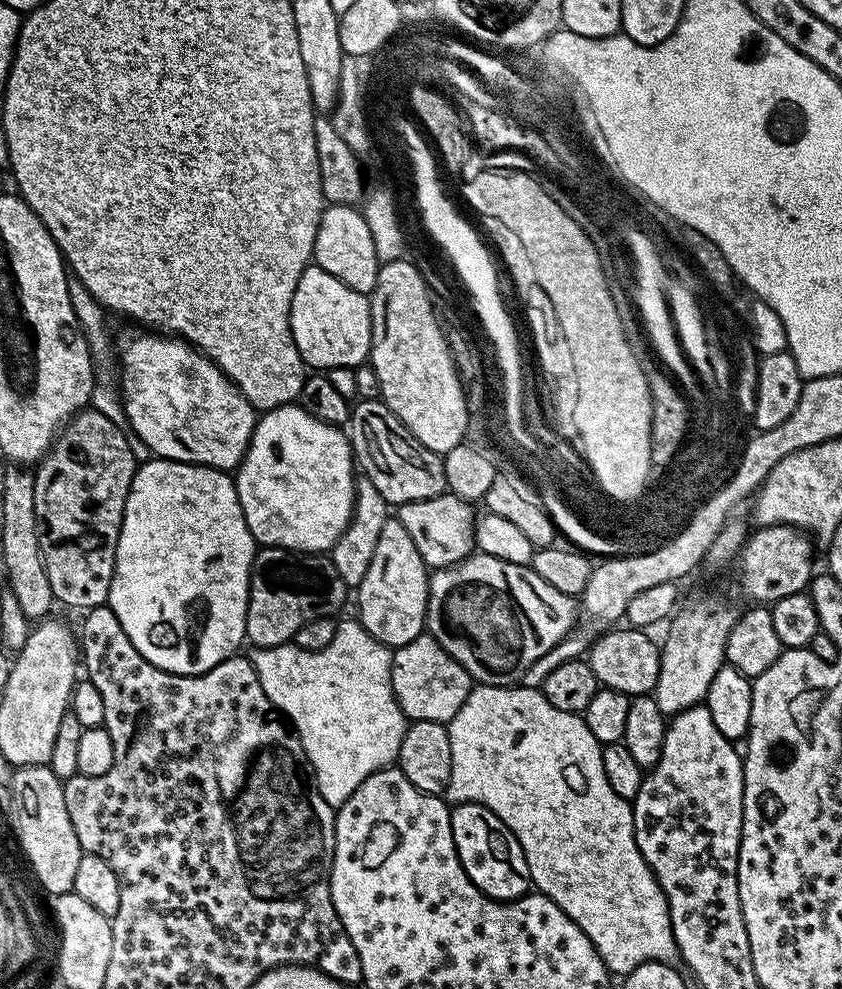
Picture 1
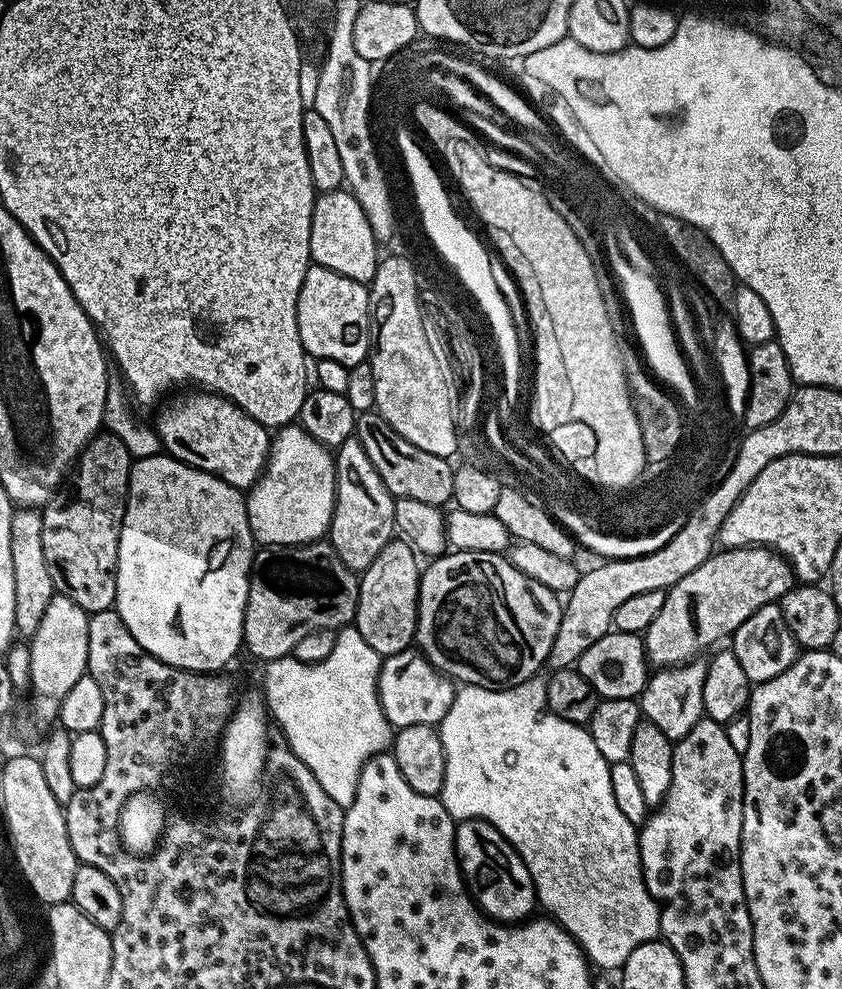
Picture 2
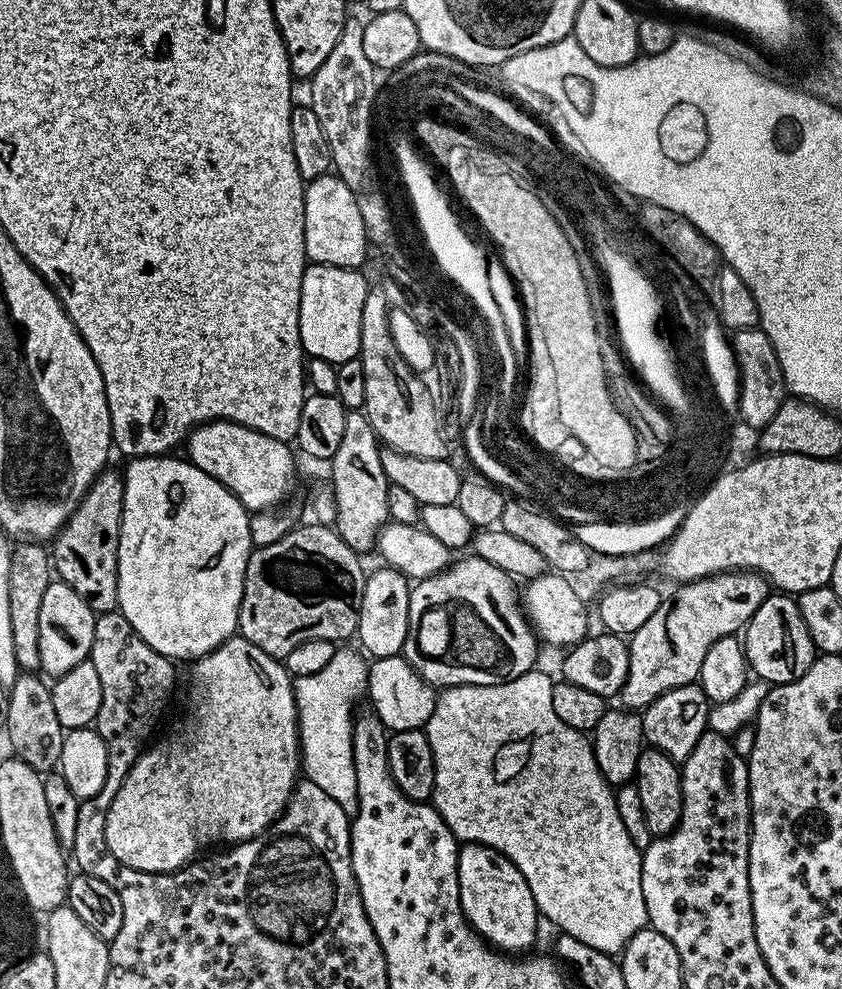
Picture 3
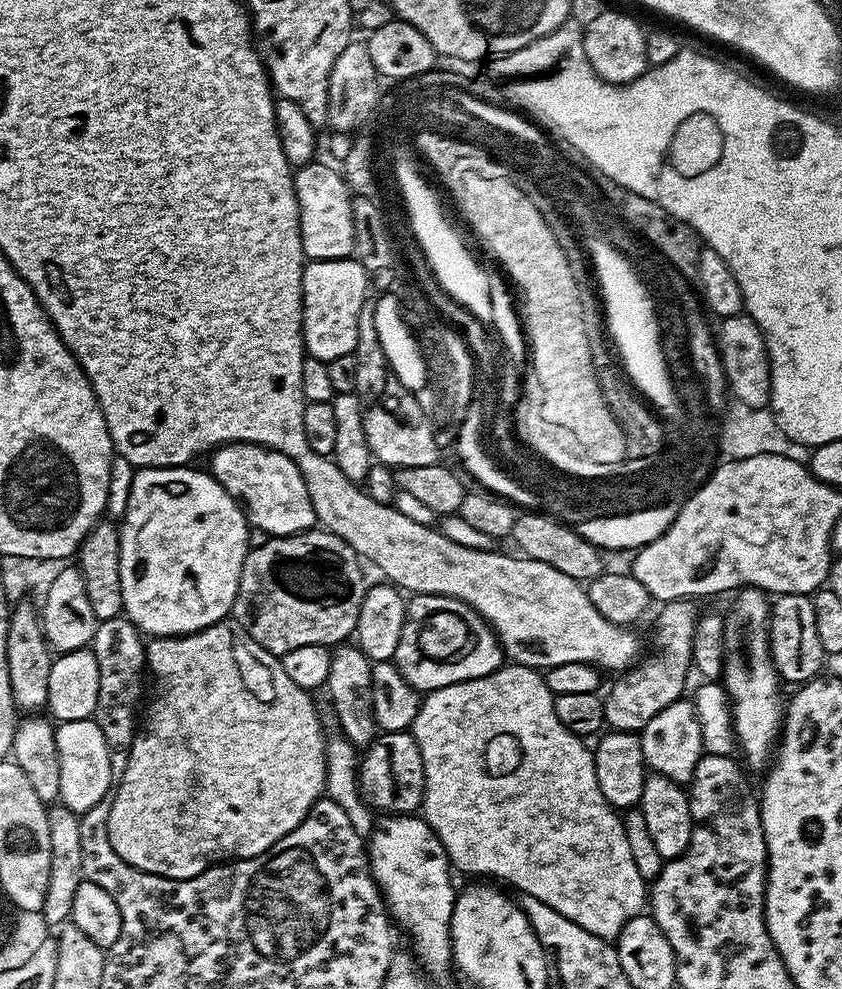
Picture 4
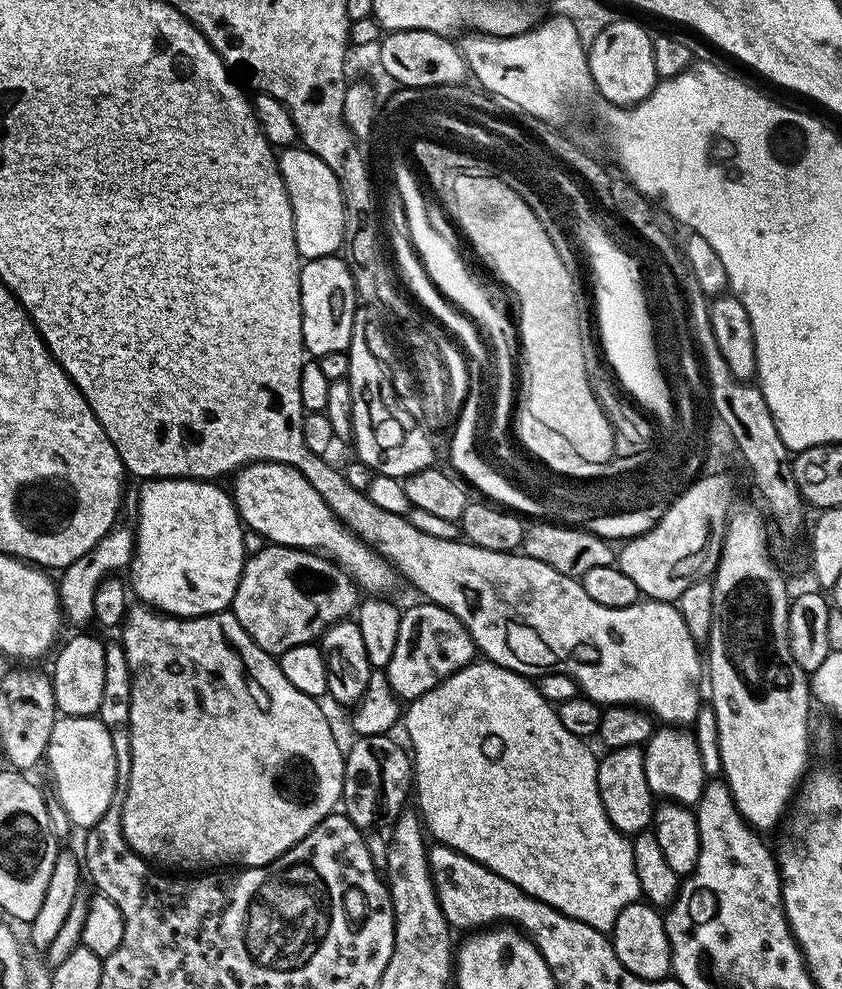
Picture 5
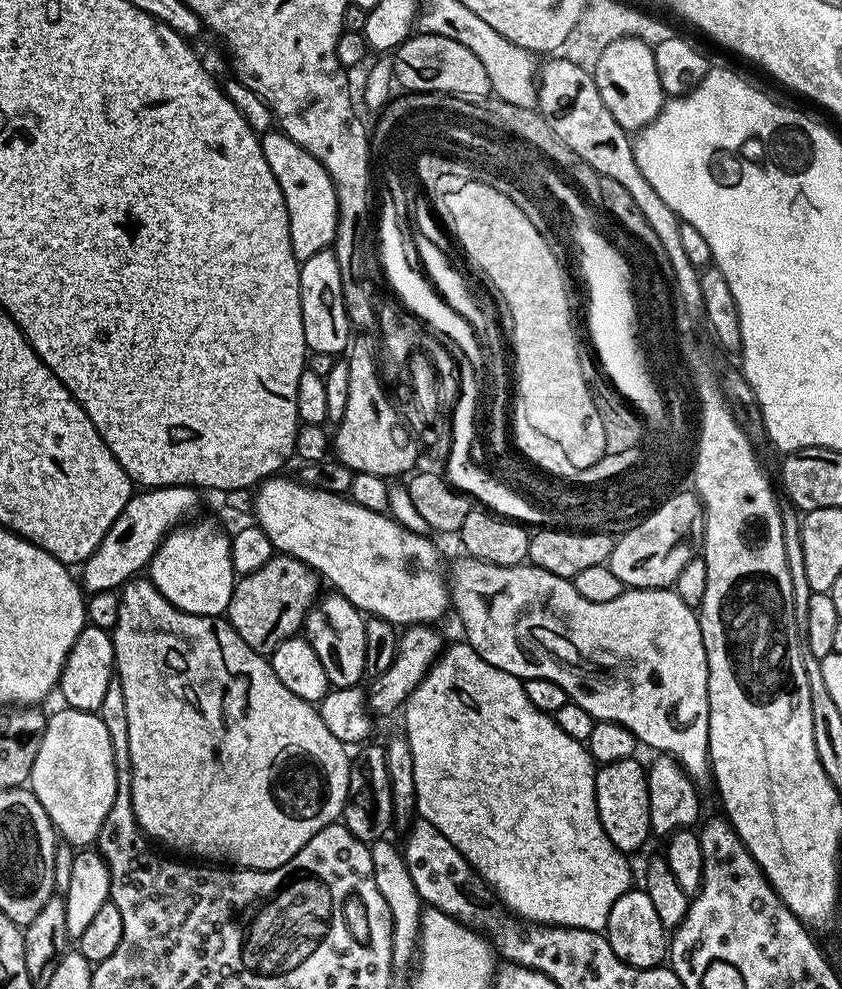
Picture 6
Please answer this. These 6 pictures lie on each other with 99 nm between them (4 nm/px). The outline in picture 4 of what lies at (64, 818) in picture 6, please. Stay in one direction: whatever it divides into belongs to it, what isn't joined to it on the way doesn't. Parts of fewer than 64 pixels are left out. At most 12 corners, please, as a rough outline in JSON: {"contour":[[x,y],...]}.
{"contour":[[92,718],[56,729],[60,800],[82,814],[109,795],[112,754]]}

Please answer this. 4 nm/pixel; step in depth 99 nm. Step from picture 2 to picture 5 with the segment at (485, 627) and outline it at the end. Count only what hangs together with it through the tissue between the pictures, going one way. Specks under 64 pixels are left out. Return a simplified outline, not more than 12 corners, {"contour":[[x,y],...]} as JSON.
{"contour":[[403,609],[386,669],[404,702],[478,656],[450,610]]}

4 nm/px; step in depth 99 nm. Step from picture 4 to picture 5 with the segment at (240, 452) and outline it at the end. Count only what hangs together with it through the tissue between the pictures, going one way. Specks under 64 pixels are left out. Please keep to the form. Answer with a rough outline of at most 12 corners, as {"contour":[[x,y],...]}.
{"contour":[[248,464],[231,495],[265,541],[333,560],[368,594],[398,573],[296,468]]}

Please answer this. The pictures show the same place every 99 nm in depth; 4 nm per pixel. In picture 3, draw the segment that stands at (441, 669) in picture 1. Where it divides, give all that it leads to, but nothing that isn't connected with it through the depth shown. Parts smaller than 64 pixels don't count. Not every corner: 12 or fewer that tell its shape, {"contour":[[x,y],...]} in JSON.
{"contour":[[403,655],[368,665],[366,700],[389,733],[424,728],[437,689]]}

